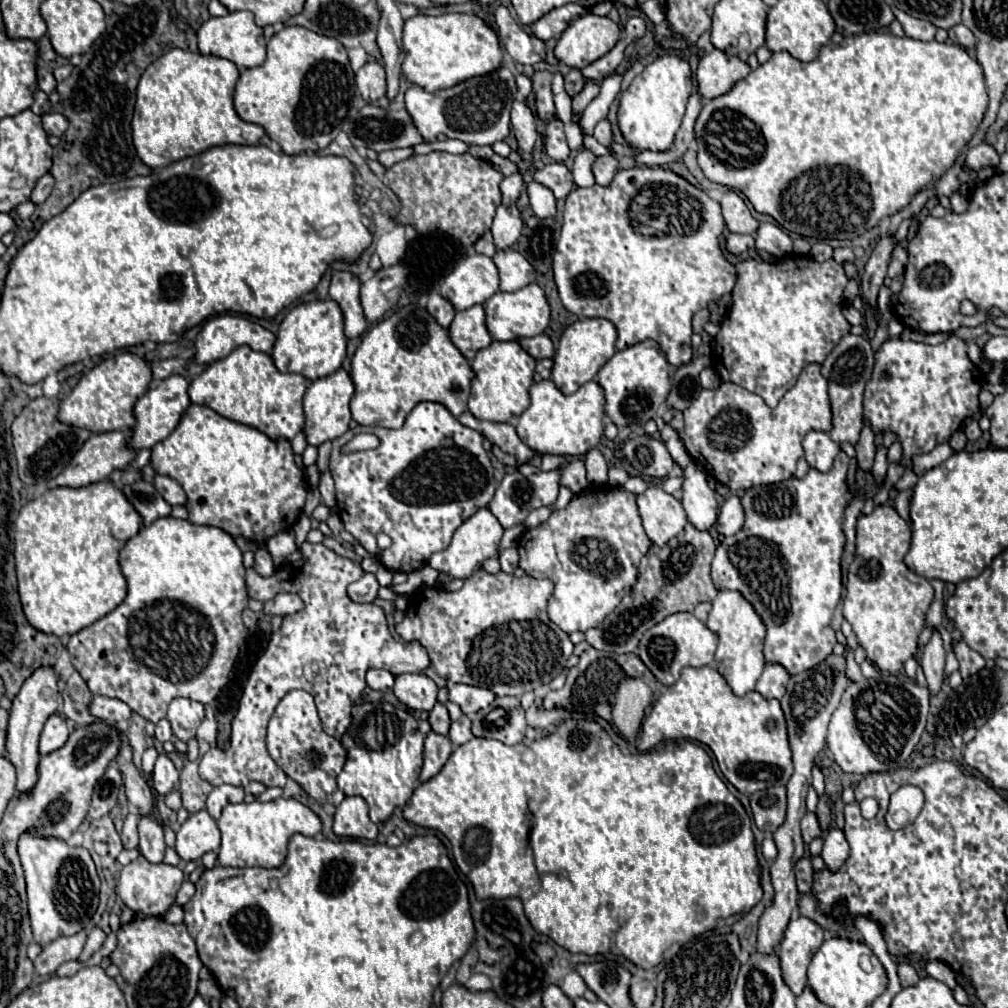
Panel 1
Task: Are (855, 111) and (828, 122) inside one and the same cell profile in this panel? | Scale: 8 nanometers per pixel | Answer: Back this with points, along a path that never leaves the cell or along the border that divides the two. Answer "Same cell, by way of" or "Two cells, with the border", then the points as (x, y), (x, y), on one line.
Same cell, by way of (845, 101), (834, 105)

